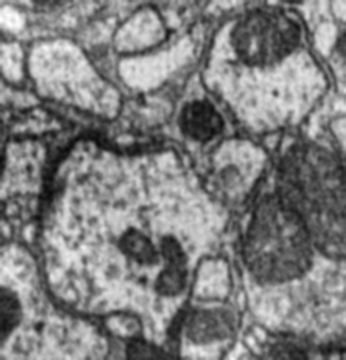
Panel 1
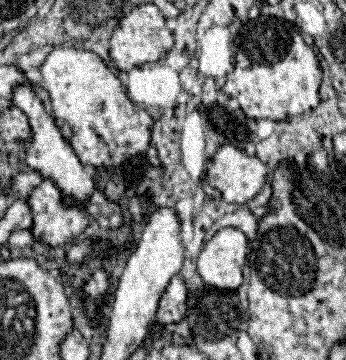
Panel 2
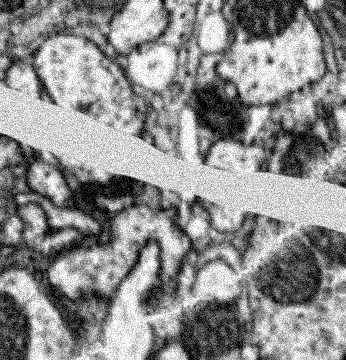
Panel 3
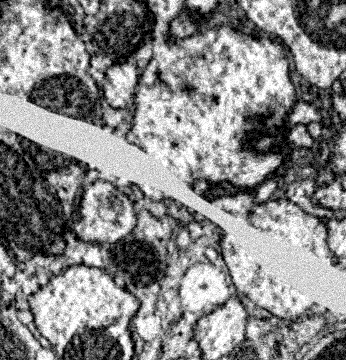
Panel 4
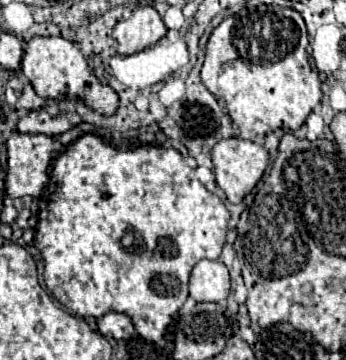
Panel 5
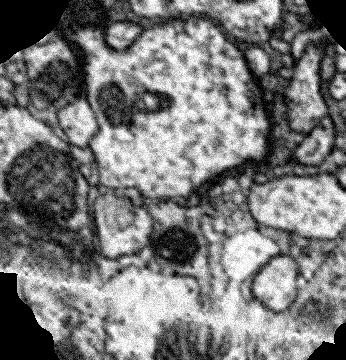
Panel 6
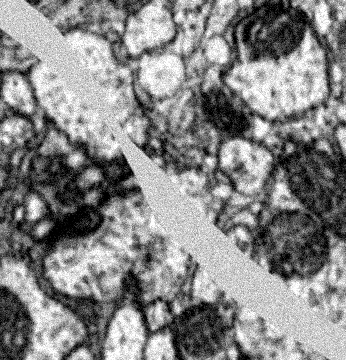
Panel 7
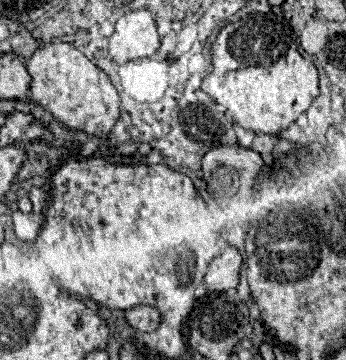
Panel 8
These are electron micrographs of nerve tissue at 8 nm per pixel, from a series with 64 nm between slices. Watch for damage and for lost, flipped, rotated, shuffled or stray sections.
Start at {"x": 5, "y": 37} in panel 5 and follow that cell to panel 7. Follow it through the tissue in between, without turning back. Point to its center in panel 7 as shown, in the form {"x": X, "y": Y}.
{"x": 16, "y": 94}

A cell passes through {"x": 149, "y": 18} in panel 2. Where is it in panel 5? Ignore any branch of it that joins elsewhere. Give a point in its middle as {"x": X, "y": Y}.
{"x": 144, "y": 27}

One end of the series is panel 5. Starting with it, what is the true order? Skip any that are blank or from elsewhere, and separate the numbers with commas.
5, 1, 6, 8, 4, 7, 3, 2

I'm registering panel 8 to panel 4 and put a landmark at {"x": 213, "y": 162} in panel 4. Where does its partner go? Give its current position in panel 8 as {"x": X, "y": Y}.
{"x": 125, "y": 192}

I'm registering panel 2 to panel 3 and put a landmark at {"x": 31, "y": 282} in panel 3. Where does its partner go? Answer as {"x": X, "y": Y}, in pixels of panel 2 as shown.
{"x": 41, "y": 265}

